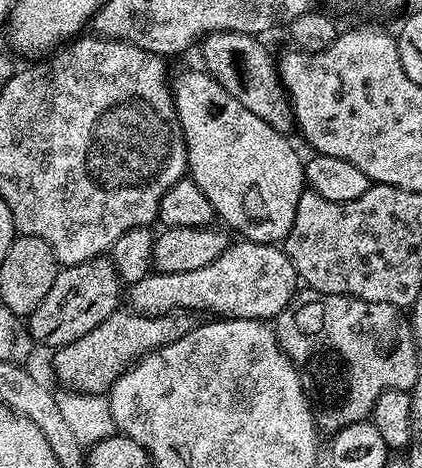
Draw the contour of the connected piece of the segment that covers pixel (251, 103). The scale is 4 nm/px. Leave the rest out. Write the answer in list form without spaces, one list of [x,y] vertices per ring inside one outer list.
[[[214,31],[201,41],[199,50],[201,49],[204,61],[201,67],[214,77],[217,85],[225,89],[225,93],[229,93],[229,97],[241,101],[241,105],[245,105],[249,113],[257,113],[261,121],[273,125],[273,129],[287,133],[293,127],[291,101],[287,98],[282,79],[279,78],[276,56],[271,55],[262,43],[258,36],[236,31]]]

